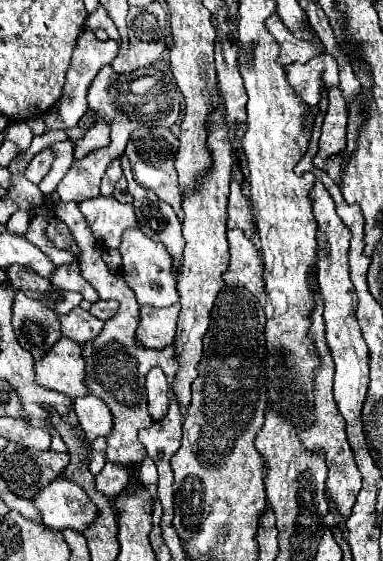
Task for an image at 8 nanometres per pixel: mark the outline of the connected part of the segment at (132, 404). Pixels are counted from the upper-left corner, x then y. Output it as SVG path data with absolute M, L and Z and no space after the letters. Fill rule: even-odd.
M59 202L59 204L55 206L53 212L55 212L57 218L61 218L61 220L69 226L69 230L71 230L71 234L73 234L77 246L81 248L79 266L81 266L81 274L83 274L83 278L85 278L87 282L91 282L91 286L97 290L100 299L115 299L119 302L119 310L117 310L117 314L115 314L111 320L105 322L103 332L101 332L95 340L91 340L91 342L87 342L87 344L83 346L83 354L85 354L87 372L89 372L89 390L91 390L95 396L99 396L99 398L101 398L101 400L111 408L111 414L113 414L113 432L107 436L107 460L113 462L113 464L125 466L125 468L133 468L133 466L139 466L139 464L143 462L143 458L147 456L143 444L137 440L137 432L139 432L141 428L147 428L147 426L153 424L151 414L147 412L145 376L147 376L147 372L149 372L153 366L166 366L168 367L168 377L172 378L175 376L179 369L179 360L177 360L177 354L175 354L175 344L171 344L171 346L167 346L167 348L163 348L163 350L149 350L149 348L137 346L135 330L137 330L137 322L140 320L140 305L137 304L137 300L135 300L135 294L127 288L125 280L123 280L119 274L113 274L113 272L107 268L107 264L103 262L101 252L99 252L99 248L95 246L93 232L91 232L91 228L89 228L85 216L83 216L81 210L79 210L79 204L77 204L77 202Z

